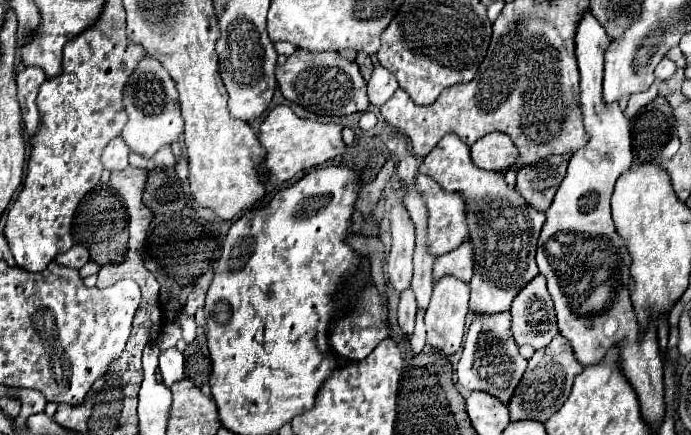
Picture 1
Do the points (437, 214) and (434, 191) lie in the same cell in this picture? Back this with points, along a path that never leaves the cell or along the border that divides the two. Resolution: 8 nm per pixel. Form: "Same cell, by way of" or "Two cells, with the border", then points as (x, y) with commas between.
Same cell, by way of (432, 201)

